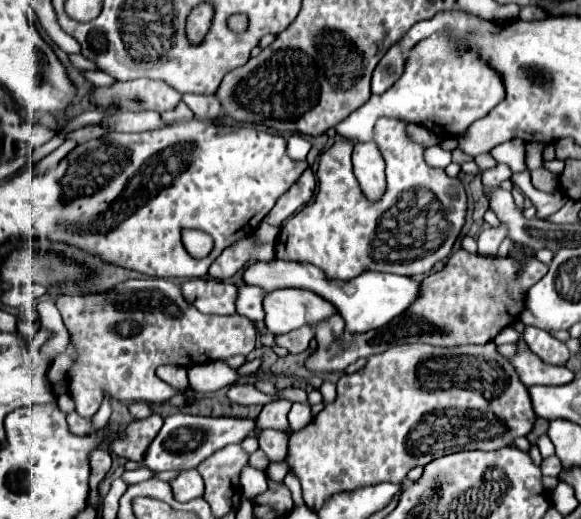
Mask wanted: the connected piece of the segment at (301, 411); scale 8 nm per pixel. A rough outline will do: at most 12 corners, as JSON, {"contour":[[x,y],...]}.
{"contour":[[293,403],[289,426],[293,432],[311,422],[311,406]]}

